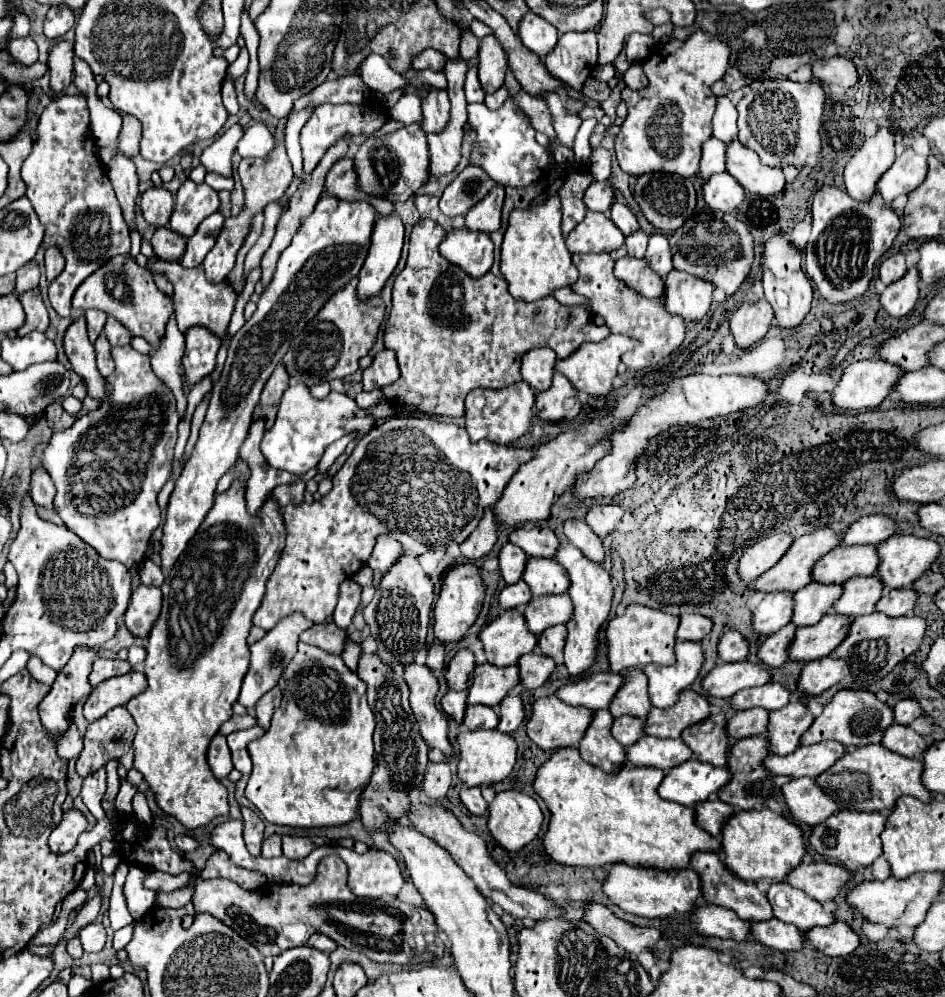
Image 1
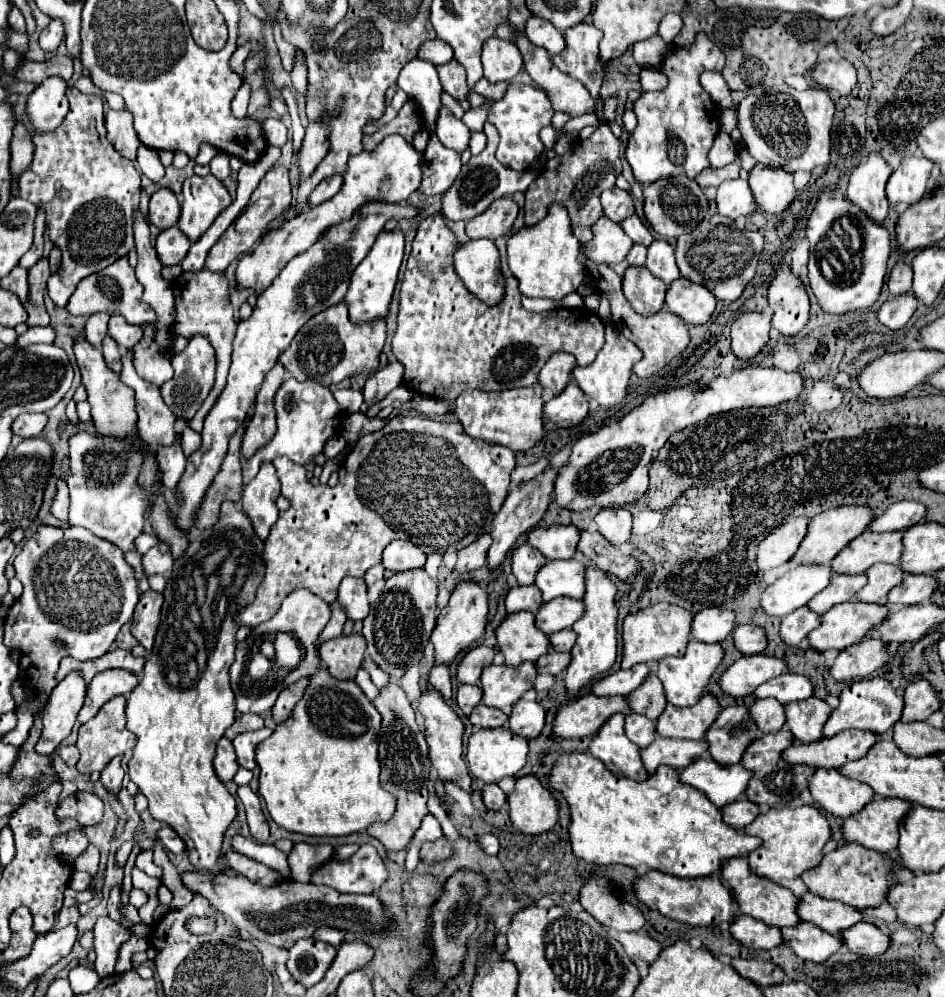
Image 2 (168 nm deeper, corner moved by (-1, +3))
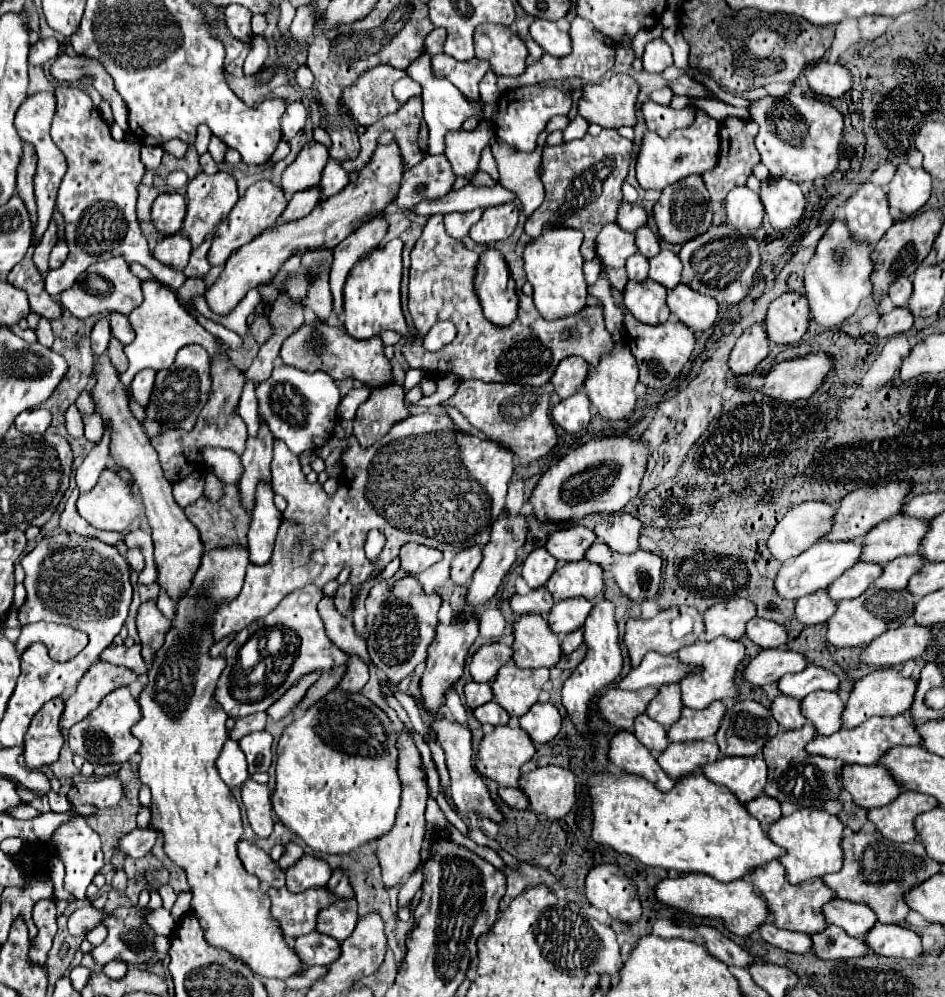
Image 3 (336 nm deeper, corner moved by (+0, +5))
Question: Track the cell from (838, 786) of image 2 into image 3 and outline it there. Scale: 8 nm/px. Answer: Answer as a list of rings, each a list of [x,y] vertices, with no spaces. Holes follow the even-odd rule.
[[[846,765],[842,769],[842,781],[854,803],[864,809],[882,807],[904,791],[884,765]]]

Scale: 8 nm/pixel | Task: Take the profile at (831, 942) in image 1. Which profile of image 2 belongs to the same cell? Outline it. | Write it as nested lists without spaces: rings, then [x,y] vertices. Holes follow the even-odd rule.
[[[857,923],[849,929],[841,931],[841,941],[847,945],[849,951],[859,955],[881,955],[889,947],[889,937],[883,935],[871,923]]]

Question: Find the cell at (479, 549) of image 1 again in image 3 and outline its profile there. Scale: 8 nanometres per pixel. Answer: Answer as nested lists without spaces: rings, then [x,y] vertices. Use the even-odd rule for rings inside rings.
[[[472,547],[466,551],[460,551],[450,565],[450,577],[456,585],[466,585],[472,579],[472,573],[478,569],[480,565],[480,549]]]

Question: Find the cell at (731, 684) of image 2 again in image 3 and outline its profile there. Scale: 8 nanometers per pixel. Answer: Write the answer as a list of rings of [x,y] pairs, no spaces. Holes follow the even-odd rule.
[[[764,649],[758,657],[754,657],[746,669],[744,679],[752,685],[776,683],[786,673],[800,673],[808,665],[806,655],[790,651],[790,649]]]

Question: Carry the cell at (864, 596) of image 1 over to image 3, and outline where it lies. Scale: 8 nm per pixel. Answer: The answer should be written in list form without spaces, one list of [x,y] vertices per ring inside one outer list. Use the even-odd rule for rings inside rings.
[[[920,553],[914,555],[902,555],[890,563],[886,563],[884,573],[874,581],[874,587],[878,589],[904,589],[908,585],[908,579],[922,569],[926,559]]]

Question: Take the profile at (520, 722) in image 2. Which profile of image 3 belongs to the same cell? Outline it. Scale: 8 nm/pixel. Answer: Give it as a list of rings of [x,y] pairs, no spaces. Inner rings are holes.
[[[536,703],[526,715],[520,717],[520,727],[528,731],[532,741],[548,743],[558,735],[562,717],[552,703]]]

